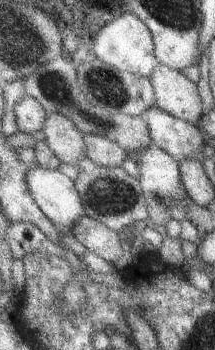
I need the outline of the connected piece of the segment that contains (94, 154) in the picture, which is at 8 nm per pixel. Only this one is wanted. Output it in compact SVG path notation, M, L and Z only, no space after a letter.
M86 134L85 146L87 147L86 157L103 167L122 166L126 157L129 157L129 153L122 145L104 135Z

